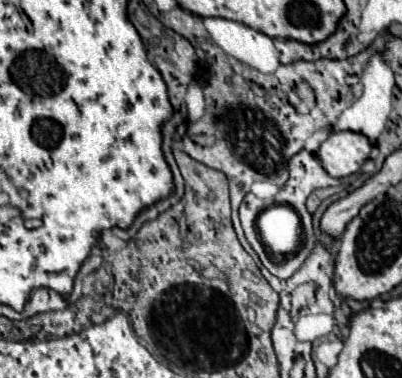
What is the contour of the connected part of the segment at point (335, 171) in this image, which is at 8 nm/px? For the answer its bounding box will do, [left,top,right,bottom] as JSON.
[315,131,371,177]

